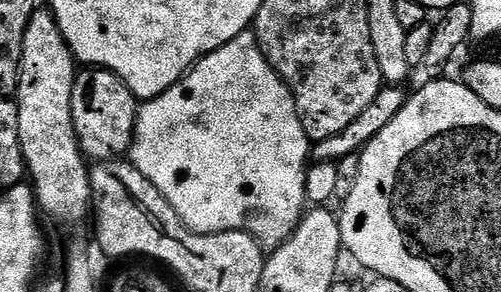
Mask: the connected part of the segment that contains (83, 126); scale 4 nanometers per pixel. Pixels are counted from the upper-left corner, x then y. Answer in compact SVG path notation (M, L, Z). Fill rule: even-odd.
M100 68L82 69L71 92L71 116L86 159L93 162L124 159L133 144L138 109L139 100L129 91L127 84L123 84L119 75Z

